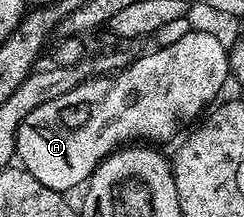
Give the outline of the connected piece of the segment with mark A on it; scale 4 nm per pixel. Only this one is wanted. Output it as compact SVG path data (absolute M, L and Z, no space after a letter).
M186 29L175 43L158 47L151 55L138 55L130 66L113 74L89 79L71 92L33 109L19 125L17 162L32 173L40 185L70 193L73 187L81 188L112 152L139 141L170 139L185 123L193 124L219 98L217 95L221 93L226 79L228 81L228 47L212 31Z

